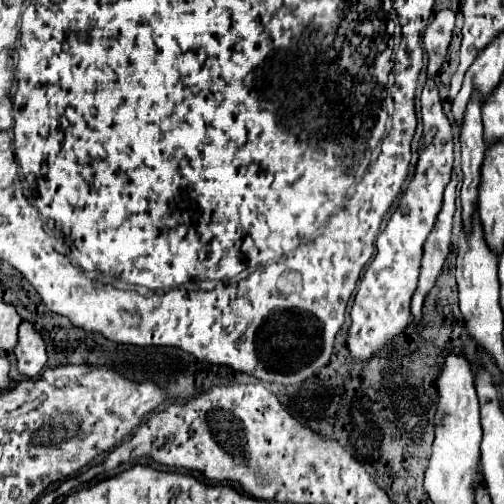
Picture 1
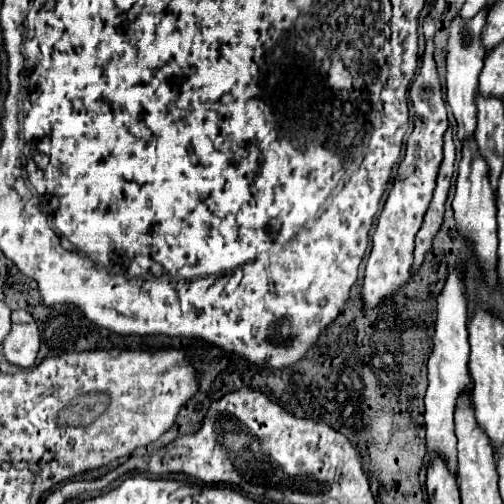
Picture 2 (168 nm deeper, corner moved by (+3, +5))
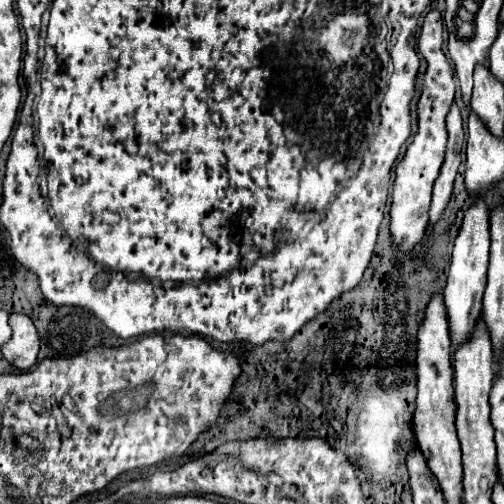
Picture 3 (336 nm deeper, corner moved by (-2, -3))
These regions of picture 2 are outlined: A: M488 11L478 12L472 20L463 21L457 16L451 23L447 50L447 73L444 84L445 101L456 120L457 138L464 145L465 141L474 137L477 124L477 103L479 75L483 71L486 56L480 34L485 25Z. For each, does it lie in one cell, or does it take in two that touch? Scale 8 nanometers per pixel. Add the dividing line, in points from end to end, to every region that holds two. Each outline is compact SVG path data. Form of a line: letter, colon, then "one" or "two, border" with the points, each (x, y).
A: one

